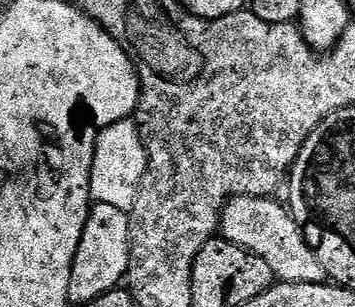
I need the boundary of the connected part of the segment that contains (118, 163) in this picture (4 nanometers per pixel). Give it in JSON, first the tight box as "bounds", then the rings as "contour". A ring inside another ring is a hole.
{"bounds":[88,120,148,212],"contour":[[[125,120],[100,131],[96,136],[96,151],[88,193],[93,203],[110,204],[131,212],[140,191],[140,181],[148,171],[148,150],[142,144],[135,121]]]}

